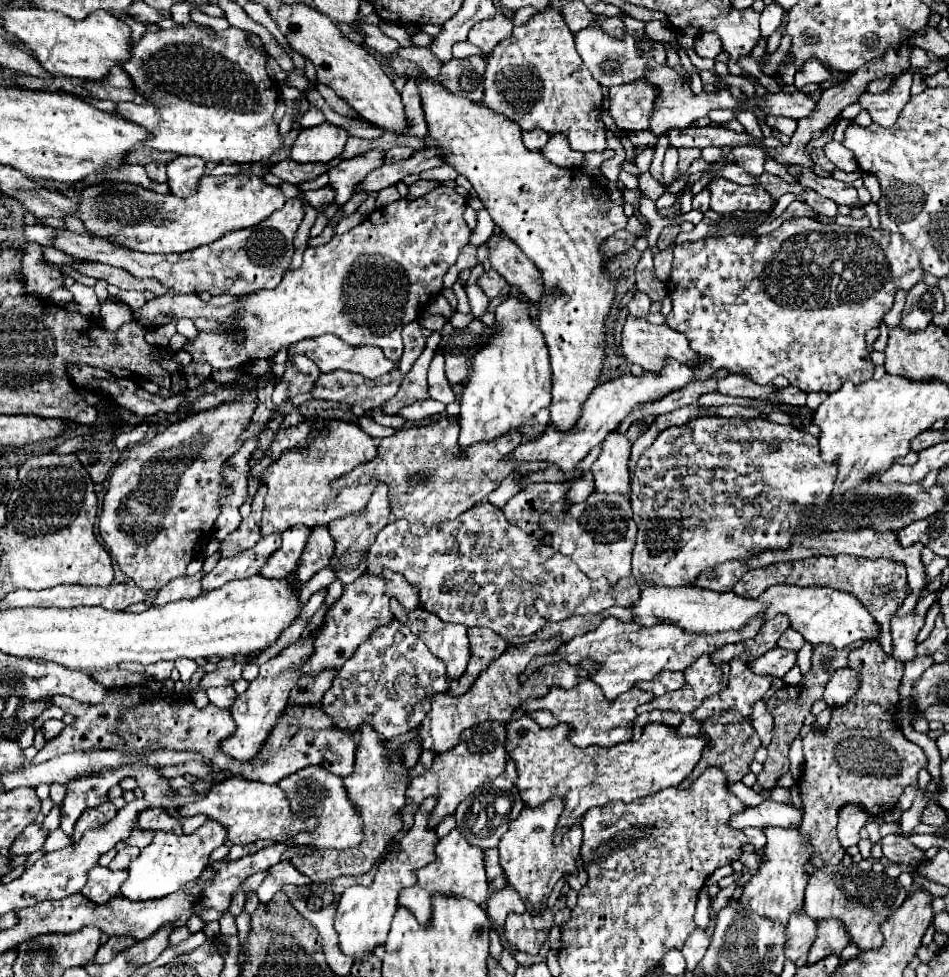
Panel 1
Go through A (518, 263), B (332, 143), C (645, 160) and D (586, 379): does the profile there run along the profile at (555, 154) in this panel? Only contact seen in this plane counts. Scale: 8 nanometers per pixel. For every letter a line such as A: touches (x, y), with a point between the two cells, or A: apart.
A: apart
B: apart
C: apart
D: touches (555, 164)

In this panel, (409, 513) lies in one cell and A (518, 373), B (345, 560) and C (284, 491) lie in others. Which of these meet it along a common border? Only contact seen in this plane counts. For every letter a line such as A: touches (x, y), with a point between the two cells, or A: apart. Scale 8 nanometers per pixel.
A: touches (497, 437)
B: touches (388, 497)
C: touches (377, 448)

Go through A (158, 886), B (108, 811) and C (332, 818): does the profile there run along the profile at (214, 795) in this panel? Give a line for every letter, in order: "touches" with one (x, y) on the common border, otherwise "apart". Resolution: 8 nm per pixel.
A: touches (220, 824)
B: apart
C: touches (289, 803)

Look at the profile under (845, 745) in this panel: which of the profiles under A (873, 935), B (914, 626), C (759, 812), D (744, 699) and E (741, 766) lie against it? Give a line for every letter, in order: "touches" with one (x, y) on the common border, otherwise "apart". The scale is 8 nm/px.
A: touches (827, 866)
B: touches (898, 660)
C: touches (801, 818)
D: apart
E: apart

